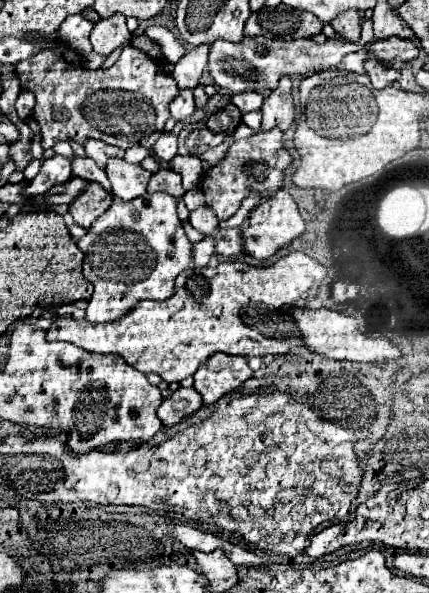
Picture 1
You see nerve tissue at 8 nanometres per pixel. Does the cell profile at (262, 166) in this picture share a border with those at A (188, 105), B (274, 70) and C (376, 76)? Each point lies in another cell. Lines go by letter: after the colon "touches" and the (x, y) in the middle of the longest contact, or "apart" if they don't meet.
A: apart
B: apart
C: apart

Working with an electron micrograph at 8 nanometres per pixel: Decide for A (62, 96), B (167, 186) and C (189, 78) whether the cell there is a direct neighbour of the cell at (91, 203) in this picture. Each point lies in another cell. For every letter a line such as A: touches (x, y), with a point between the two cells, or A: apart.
A: apart
B: apart
C: apart

